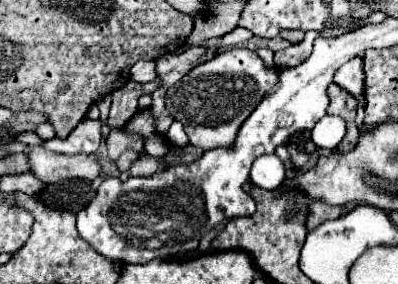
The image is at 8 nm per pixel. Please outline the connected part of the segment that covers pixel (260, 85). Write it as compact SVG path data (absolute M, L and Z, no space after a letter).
M232 48L192 68L190 74L168 88L166 106L172 118L184 124L192 146L200 146L204 150L230 148L244 120L254 112L276 80L278 70L266 70L254 50Z

